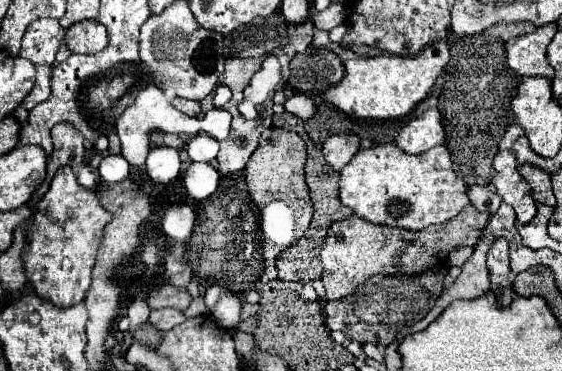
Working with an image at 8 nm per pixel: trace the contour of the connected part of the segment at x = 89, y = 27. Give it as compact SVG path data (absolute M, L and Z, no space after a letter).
M82 20L66 30L66 46L74 54L96 54L106 48L108 32L96 20Z

